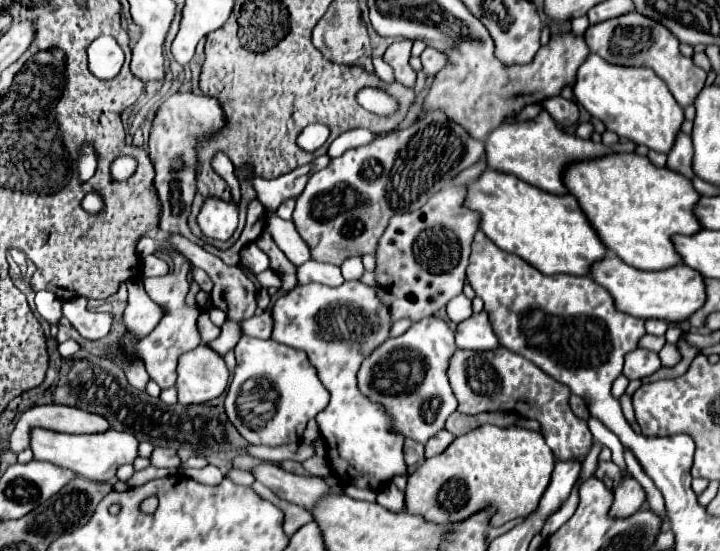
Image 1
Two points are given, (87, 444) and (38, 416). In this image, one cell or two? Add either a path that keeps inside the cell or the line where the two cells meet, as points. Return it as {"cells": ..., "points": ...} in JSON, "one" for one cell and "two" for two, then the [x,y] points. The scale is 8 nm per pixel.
{"cells":"two","points":[[30,448],[30,438],[33,429],[41,428],[49,431],[70,434],[91,434],[102,433],[103,431],[106,431],[108,428],[110,428]]}

